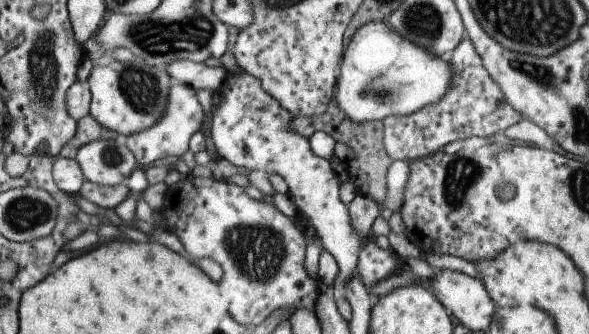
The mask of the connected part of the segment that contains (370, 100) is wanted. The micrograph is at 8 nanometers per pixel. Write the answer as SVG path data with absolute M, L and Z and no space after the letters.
M387 21L366 22L352 37L347 38L340 73L337 79L338 104L352 120L358 122L385 121L392 116L406 116L439 102L450 89L454 69L447 57L432 54L427 48L410 42Z

